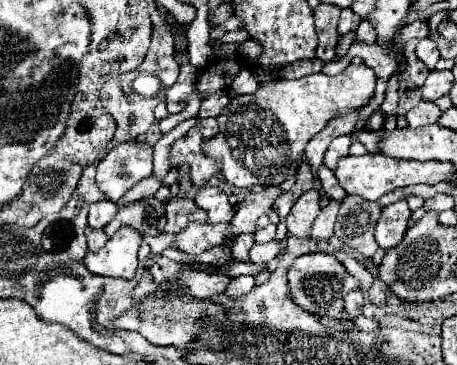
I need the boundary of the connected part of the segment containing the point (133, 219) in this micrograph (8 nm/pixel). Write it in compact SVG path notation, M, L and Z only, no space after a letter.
M151 198L151 200L141 200L129 206L119 208L117 216L103 228L105 234L111 238L119 228L131 226L143 236L157 236L165 228L165 204Z

